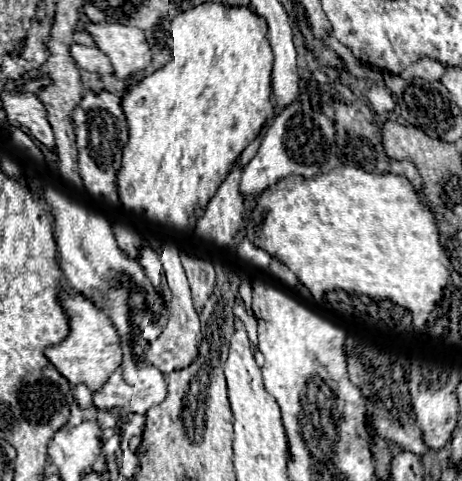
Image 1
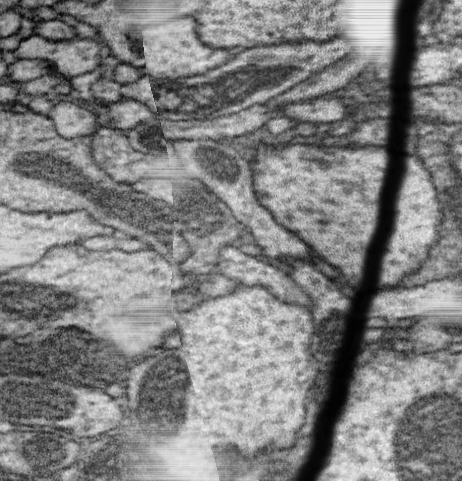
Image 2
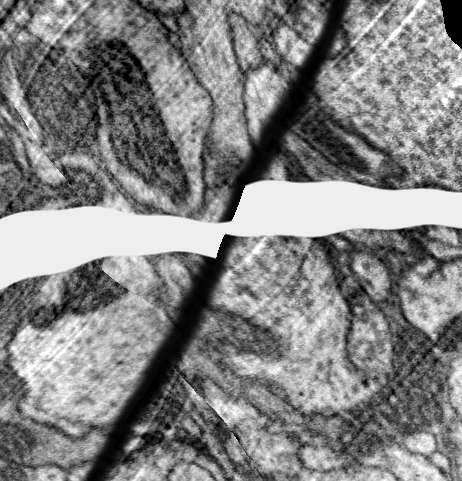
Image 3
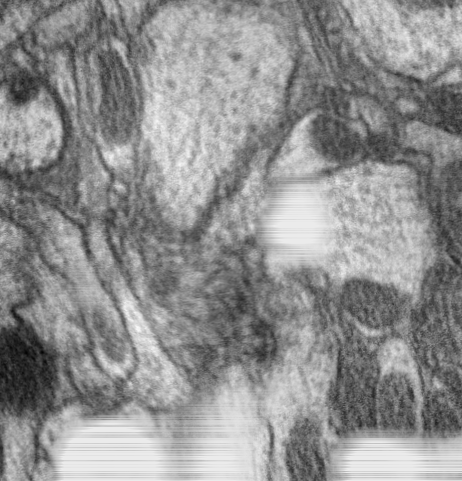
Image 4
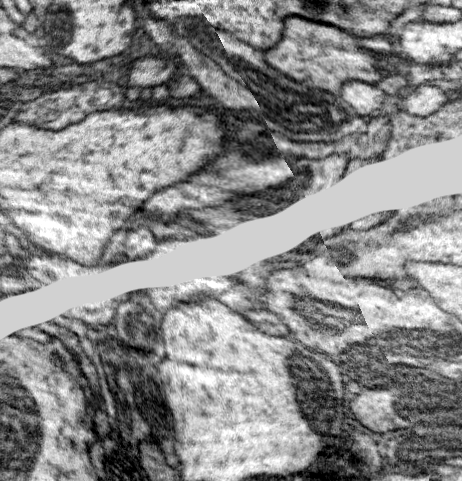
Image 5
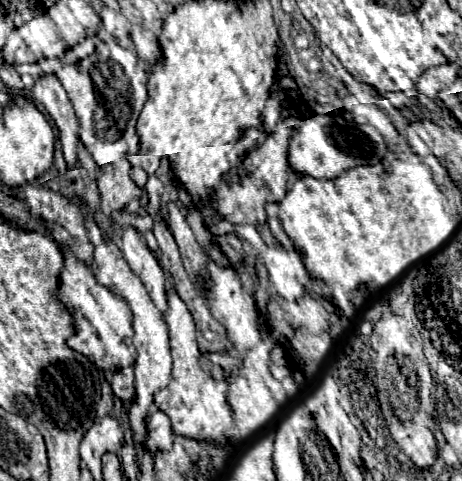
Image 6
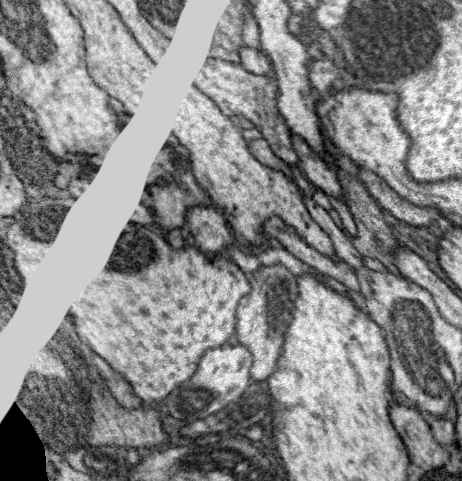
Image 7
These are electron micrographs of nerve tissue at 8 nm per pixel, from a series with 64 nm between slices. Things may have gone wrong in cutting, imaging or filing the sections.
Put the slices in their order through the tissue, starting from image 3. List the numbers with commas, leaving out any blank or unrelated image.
3, 5, 2, 1, 4, 6, 7

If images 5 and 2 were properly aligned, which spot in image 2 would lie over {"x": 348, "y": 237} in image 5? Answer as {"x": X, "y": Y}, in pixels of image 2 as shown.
{"x": 157, "y": 207}

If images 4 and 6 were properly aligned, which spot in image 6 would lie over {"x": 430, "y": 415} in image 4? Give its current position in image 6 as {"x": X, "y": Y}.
{"x": 437, "y": 395}

